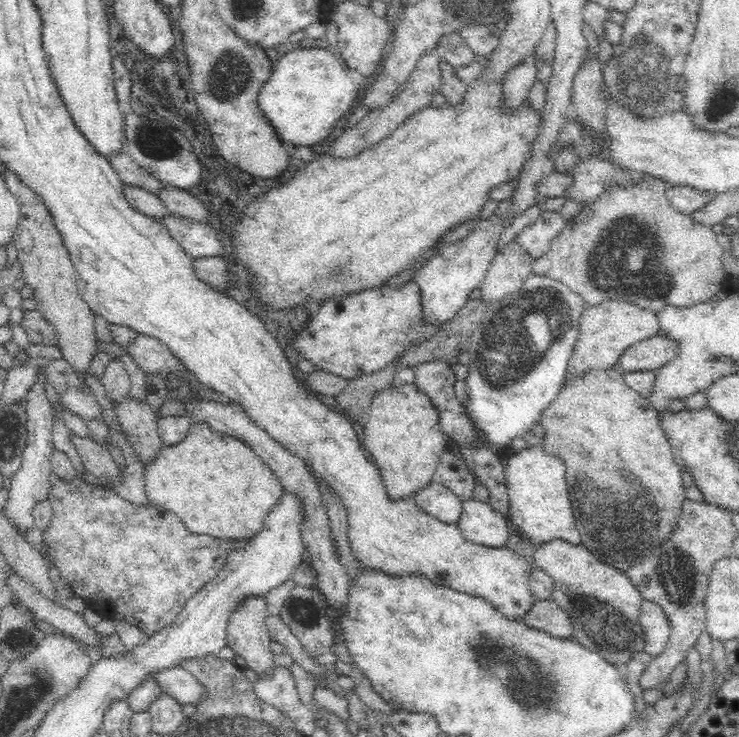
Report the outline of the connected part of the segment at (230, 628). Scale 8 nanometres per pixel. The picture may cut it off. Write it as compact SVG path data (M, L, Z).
M264 597L248 599L241 608L237 610L235 615L230 617L227 626L227 646L230 646L235 654L242 656L247 664L247 668L254 670L257 679L269 679L273 675L275 667L274 652L270 647L272 639L264 624L264 616L266 616L266 607Z

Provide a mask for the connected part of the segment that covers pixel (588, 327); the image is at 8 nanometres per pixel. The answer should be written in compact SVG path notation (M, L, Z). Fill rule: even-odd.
M610 298L600 302L597 306L588 306L580 320L580 336L569 360L567 379L583 374L585 371L615 367L618 356L629 346L659 334L659 321L658 314L654 310L646 309L634 302L630 303L620 299Z

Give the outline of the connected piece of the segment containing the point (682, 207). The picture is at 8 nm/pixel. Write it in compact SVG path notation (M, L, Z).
M689 184L668 185L666 194L670 204L673 204L678 212L686 214L692 214L704 208L716 196L714 192L700 190Z

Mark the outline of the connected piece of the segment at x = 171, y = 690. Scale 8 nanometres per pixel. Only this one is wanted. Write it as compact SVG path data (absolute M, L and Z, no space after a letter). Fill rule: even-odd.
M172 667L153 676L166 694L182 705L199 705L209 699L209 688L204 686L184 667Z

